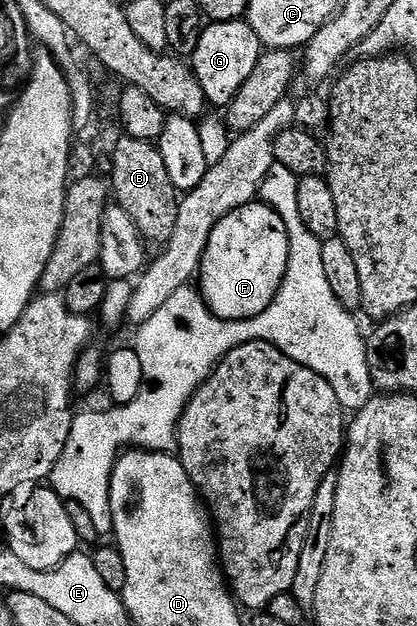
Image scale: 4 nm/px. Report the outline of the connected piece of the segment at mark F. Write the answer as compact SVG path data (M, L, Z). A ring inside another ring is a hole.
M256 200L229 212L213 228L199 265L197 289L218 318L245 320L269 308L285 280L288 264L289 236L285 220L277 216L272 206Z

